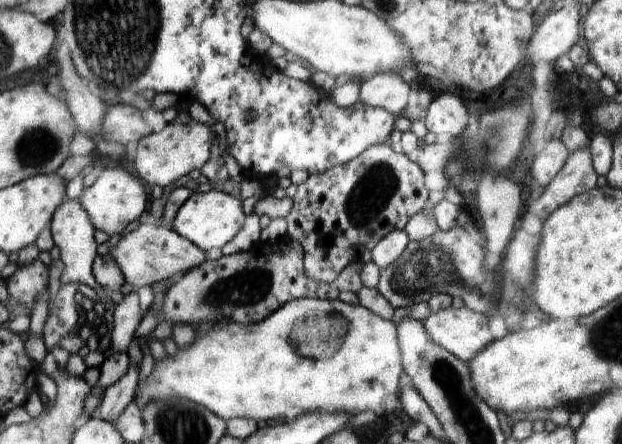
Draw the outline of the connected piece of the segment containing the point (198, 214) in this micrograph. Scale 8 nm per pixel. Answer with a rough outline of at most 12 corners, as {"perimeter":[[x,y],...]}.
{"perimeter":[[191,194],[171,227],[204,252],[243,227],[240,197]]}

